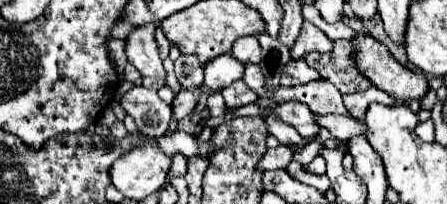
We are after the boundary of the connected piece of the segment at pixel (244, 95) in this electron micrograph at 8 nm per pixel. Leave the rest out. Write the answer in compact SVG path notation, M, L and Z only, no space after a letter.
M243 80L233 82L233 84L227 86L221 94L223 94L223 98L225 98L227 108L231 108L231 110L233 110L233 108L239 108L239 106L245 106L245 104L257 100L257 98L255 98L255 92L253 92Z

